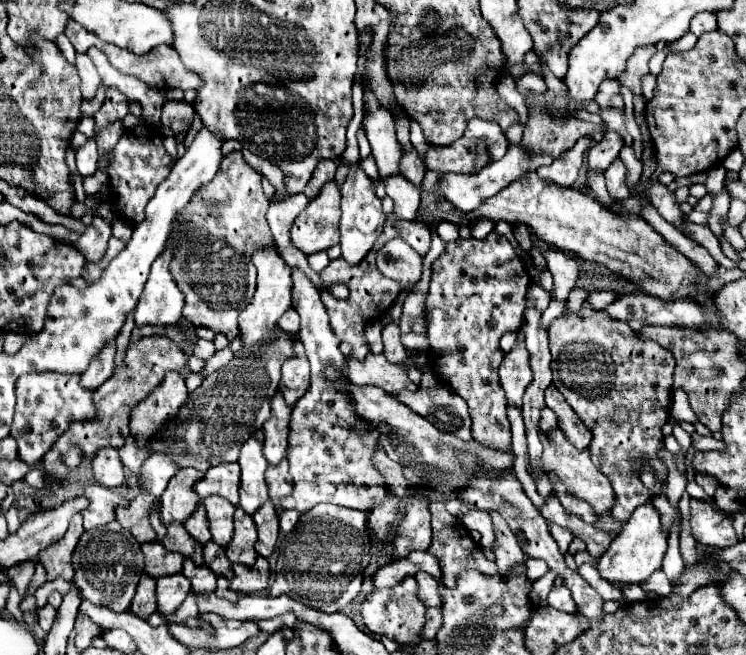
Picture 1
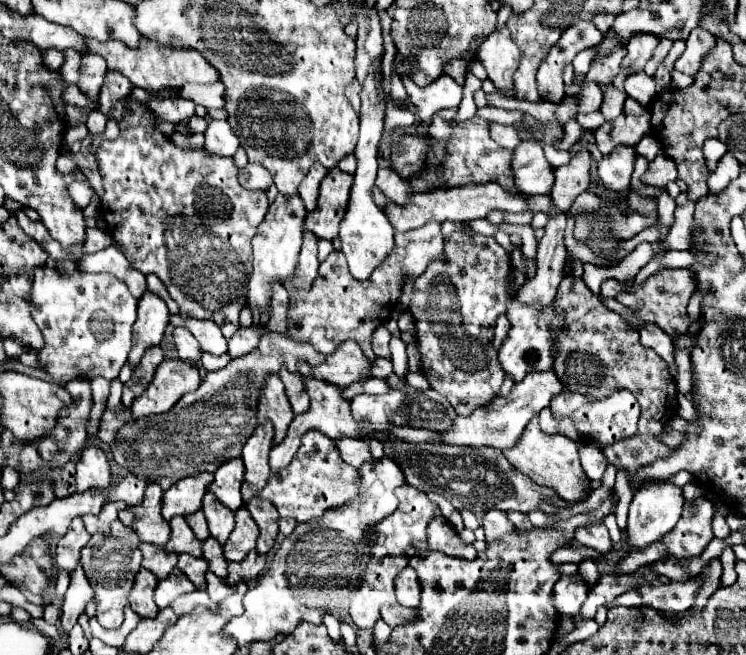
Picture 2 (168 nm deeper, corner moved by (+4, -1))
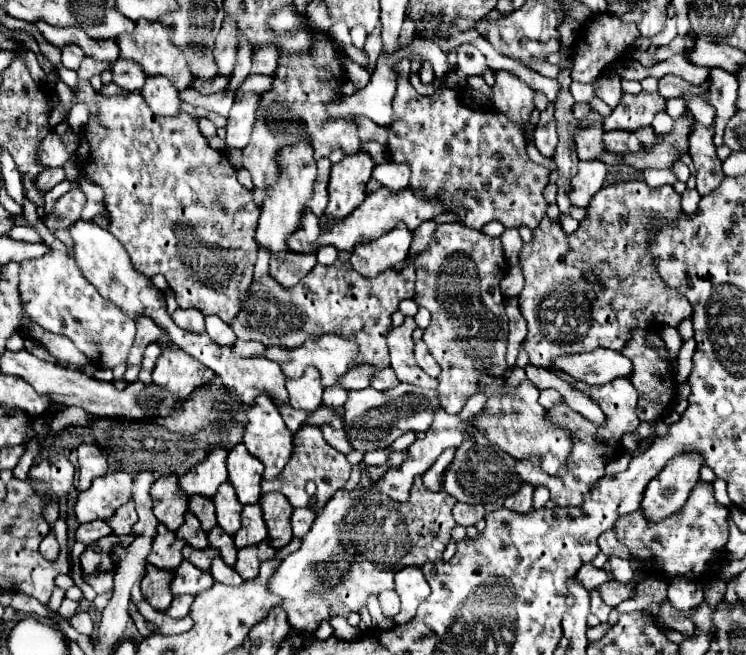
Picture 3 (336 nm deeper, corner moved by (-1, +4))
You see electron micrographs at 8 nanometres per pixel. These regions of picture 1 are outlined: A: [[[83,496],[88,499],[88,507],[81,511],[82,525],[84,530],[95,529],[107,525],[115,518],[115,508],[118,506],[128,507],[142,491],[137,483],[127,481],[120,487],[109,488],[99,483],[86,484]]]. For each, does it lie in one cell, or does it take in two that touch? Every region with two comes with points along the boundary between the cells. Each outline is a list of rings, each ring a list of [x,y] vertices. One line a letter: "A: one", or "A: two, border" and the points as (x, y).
A: one

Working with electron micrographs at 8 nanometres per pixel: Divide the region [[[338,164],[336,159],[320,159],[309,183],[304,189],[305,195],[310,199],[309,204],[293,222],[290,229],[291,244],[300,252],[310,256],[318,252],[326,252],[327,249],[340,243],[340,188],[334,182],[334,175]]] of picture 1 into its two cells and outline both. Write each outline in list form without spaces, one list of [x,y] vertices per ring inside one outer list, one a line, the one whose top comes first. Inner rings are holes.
[[[336,159],[319,160],[319,164],[317,164],[316,169],[314,169],[311,179],[309,183],[307,183],[306,189],[304,189],[308,199],[311,200],[317,197],[317,194],[319,194],[323,185],[326,183],[334,182],[337,166]]]
[[[335,182],[326,183],[317,194],[317,197],[311,199],[303,212],[293,222],[290,229],[291,244],[300,252],[310,256],[318,252],[326,252],[327,249],[340,243],[340,188],[337,188]]]

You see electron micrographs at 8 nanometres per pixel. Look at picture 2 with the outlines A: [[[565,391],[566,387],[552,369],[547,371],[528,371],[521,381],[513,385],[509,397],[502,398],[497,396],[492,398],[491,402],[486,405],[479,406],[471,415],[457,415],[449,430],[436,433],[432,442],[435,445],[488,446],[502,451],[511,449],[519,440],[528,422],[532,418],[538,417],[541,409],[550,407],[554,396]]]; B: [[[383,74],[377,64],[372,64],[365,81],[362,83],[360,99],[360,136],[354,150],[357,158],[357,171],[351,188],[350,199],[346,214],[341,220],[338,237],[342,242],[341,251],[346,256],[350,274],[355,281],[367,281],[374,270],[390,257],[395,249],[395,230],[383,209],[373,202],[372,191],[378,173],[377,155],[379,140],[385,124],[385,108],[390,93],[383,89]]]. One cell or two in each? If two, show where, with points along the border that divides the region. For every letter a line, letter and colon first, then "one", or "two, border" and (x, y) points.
A: one
B: one

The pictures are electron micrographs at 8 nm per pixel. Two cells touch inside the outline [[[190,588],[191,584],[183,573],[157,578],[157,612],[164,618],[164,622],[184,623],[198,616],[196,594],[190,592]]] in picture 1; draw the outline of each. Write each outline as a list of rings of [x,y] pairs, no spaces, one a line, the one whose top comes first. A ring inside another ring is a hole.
[[[183,573],[159,577],[156,580],[157,612],[162,617],[174,616],[190,593],[191,584]]]
[[[190,592],[180,605],[179,609],[175,611],[174,616],[163,617],[164,622],[170,623],[184,623],[185,620],[198,616],[198,607],[196,602],[196,594]]]

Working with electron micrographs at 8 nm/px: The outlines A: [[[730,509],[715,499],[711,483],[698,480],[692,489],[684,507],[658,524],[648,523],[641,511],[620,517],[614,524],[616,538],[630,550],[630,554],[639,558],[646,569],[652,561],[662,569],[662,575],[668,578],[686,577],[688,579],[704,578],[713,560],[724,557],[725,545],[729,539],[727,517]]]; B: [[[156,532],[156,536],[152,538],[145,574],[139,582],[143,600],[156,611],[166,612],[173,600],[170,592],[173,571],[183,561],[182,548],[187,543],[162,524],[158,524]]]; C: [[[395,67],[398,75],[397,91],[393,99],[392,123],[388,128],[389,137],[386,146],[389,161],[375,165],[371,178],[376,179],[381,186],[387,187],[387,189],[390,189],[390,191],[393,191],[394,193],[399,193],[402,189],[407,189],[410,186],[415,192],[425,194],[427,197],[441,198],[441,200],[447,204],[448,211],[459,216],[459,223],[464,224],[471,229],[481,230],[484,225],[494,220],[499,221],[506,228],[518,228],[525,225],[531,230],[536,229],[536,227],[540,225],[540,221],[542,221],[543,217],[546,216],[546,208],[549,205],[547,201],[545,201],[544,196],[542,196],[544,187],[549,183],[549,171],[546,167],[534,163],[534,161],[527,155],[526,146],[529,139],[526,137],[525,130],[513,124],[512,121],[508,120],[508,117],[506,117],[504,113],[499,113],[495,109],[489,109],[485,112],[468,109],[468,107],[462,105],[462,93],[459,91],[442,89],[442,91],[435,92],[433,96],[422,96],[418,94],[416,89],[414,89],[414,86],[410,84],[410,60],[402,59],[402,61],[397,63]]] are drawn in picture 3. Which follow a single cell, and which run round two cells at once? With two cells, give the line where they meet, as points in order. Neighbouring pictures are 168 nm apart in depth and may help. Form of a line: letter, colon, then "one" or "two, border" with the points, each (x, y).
A: one
B: two, border (147, 564), (151, 563), (158, 568), (164, 568), (172, 572)
C: two, border (389, 160), (404, 162), (408, 166), (410, 171), (409, 185)

